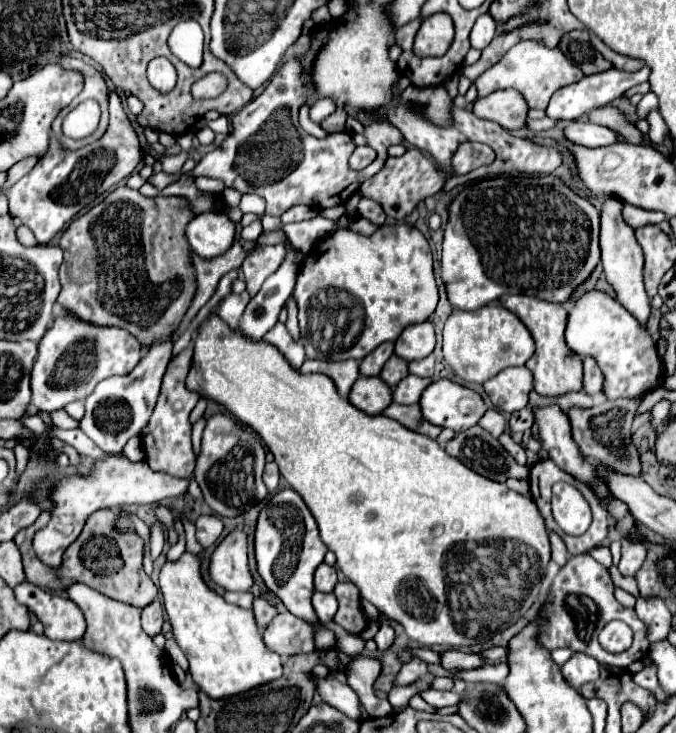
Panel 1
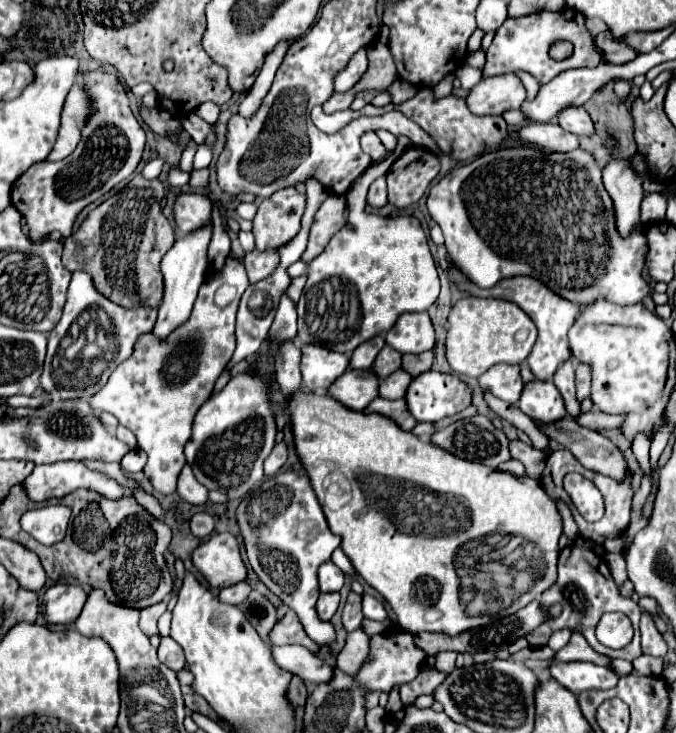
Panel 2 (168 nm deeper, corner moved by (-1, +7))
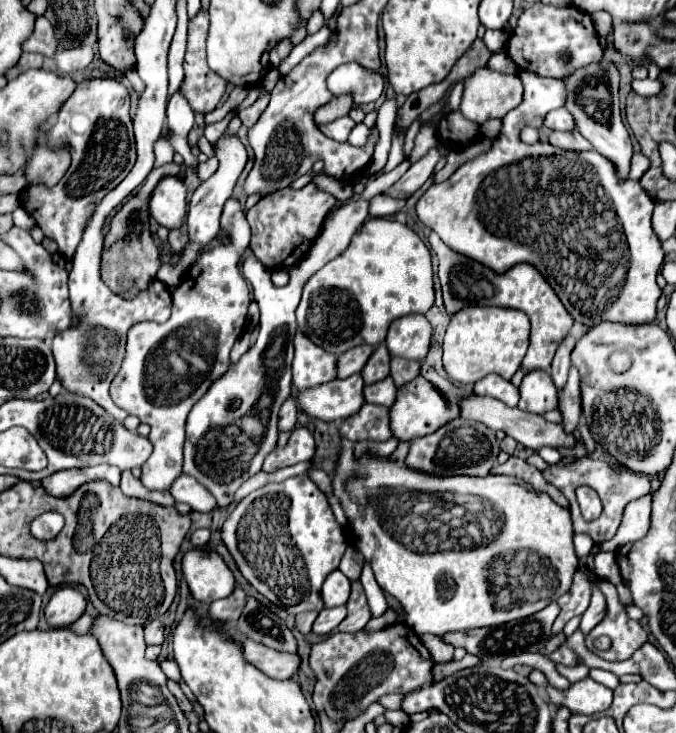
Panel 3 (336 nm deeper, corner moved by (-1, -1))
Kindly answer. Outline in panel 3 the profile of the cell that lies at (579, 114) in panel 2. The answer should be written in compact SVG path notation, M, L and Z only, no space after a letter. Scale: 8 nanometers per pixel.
M559 108L559 110L551 110L545 118L545 128L549 130L573 130L575 128L575 122L571 118L571 114L565 110L565 108Z

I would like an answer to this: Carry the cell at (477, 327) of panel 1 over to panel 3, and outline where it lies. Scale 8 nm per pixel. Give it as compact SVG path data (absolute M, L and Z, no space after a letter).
M471 306L459 310L443 338L443 366L451 380L475 384L487 374L499 374L507 380L519 370L529 346L529 318L521 310L497 306Z

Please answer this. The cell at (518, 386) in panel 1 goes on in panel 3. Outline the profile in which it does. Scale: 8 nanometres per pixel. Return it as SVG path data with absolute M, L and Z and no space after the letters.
M489 374L481 378L479 382L475 382L475 394L497 398L505 402L507 406L517 406L519 402L519 390L509 380L501 378L499 374Z

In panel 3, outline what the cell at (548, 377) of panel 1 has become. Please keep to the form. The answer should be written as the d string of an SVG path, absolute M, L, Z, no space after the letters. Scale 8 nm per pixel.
M435 232L429 234L431 250L439 258L439 280L443 290L443 304L449 316L459 312L467 306L507 306L517 308L525 312L531 320L531 332L529 332L529 350L523 358L523 368L529 370L549 370L553 354L559 346L559 342L569 334L569 328L573 326L573 318L567 314L567 310L561 306L555 290L547 286L547 280L535 266L527 266L527 262L521 262L519 266L513 266L511 270L503 274L495 274L493 270L487 270L487 266L451 250Z

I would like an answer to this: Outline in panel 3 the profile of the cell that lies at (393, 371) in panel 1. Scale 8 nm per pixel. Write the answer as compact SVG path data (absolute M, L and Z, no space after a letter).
M379 344L375 348L375 352L371 354L371 358L367 360L365 368L361 370L363 382L373 384L373 382L379 382L381 378L387 378L389 376L389 362L391 362L391 354L389 354L387 346Z

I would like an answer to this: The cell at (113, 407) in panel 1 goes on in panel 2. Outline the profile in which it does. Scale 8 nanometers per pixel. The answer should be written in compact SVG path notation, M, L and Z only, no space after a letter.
M211 226L199 228L191 234L179 236L173 244L173 248L163 256L161 260L161 272L163 272L163 280L165 280L165 296L163 302L159 306L159 314L157 314L157 322L151 330L151 334L155 334L159 340L167 338L167 334L171 334L175 328L179 328L183 322L187 322L193 302L197 298L199 286L205 282L207 278L207 246L211 240Z

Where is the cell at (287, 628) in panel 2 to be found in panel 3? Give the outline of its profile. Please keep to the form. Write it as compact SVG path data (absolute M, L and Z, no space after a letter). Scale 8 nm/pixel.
M301 612L301 614L297 614L297 618L295 618L295 628L297 628L301 634L309 634L309 632L311 632L311 626L313 626L313 622L315 622L315 618L317 618L317 614L319 614L319 612Z

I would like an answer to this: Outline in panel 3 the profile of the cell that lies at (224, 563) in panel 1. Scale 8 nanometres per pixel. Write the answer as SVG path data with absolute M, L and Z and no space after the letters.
M193 548L183 556L181 562L183 578L199 602L215 602L227 598L233 588L235 580L223 558L215 552L207 552L205 548Z

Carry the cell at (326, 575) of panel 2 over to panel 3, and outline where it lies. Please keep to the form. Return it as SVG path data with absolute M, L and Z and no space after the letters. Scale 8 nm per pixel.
M331 572L323 584L323 604L327 608L335 608L335 606L343 606L349 598L349 580L339 572Z

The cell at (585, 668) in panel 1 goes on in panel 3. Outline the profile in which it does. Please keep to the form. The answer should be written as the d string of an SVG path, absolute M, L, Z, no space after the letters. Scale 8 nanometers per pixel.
M533 670L529 672L527 676L537 688L541 690L547 690L551 702L561 708L569 708L571 714L585 714L585 716L593 716L593 714L599 714L599 712L605 712L609 706L611 706L611 700L613 700L613 690L609 690L607 686L591 680L591 678L585 678L577 684L571 684L569 690L555 690L547 680L545 680L545 674L539 672L539 670Z

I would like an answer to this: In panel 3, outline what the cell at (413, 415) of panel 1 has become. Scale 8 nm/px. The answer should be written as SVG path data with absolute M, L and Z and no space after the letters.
M363 404L361 410L339 426L341 440L359 442L359 440L377 440L383 442L391 438L389 430L389 410L375 404Z

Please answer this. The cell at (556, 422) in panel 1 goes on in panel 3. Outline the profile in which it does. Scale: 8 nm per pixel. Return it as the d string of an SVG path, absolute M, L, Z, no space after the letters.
M531 370L525 374L521 386L521 400L519 408L533 412L533 414L545 414L553 408L557 408L557 388L545 370Z

